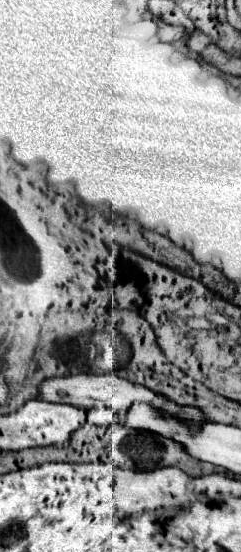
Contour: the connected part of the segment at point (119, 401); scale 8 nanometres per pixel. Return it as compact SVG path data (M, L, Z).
M73 374L73 376L55 376L55 378L47 378L39 384L39 396L37 400L45 400L45 402L59 402L59 404L69 404L75 408L95 408L95 406L107 406L113 412L127 412L127 408L131 408L131 404L143 402L147 400L147 404L155 404L155 408L163 408L165 412L169 412L175 418L181 418L185 422L191 422L193 426L199 426L205 422L203 412L199 408L193 406L177 406L173 402L169 402L167 398L151 392L145 386L133 384L129 380L123 380L119 376L107 374L107 376L85 376L85 374Z

